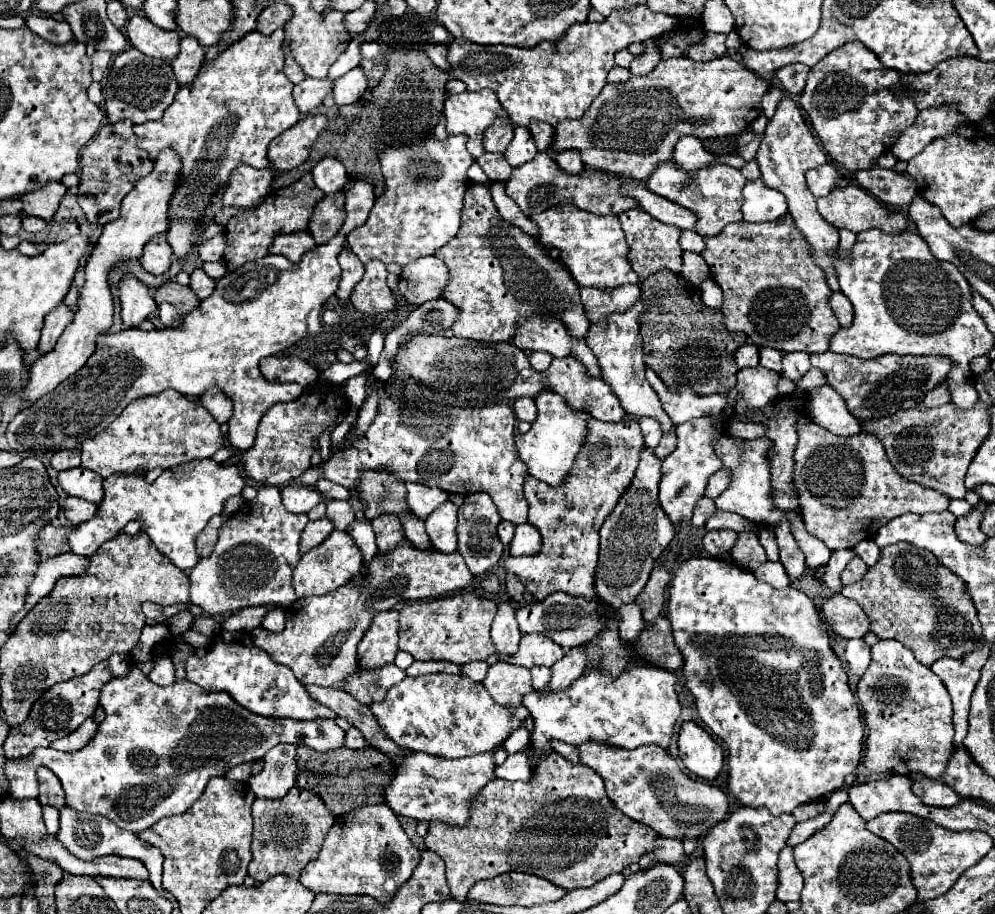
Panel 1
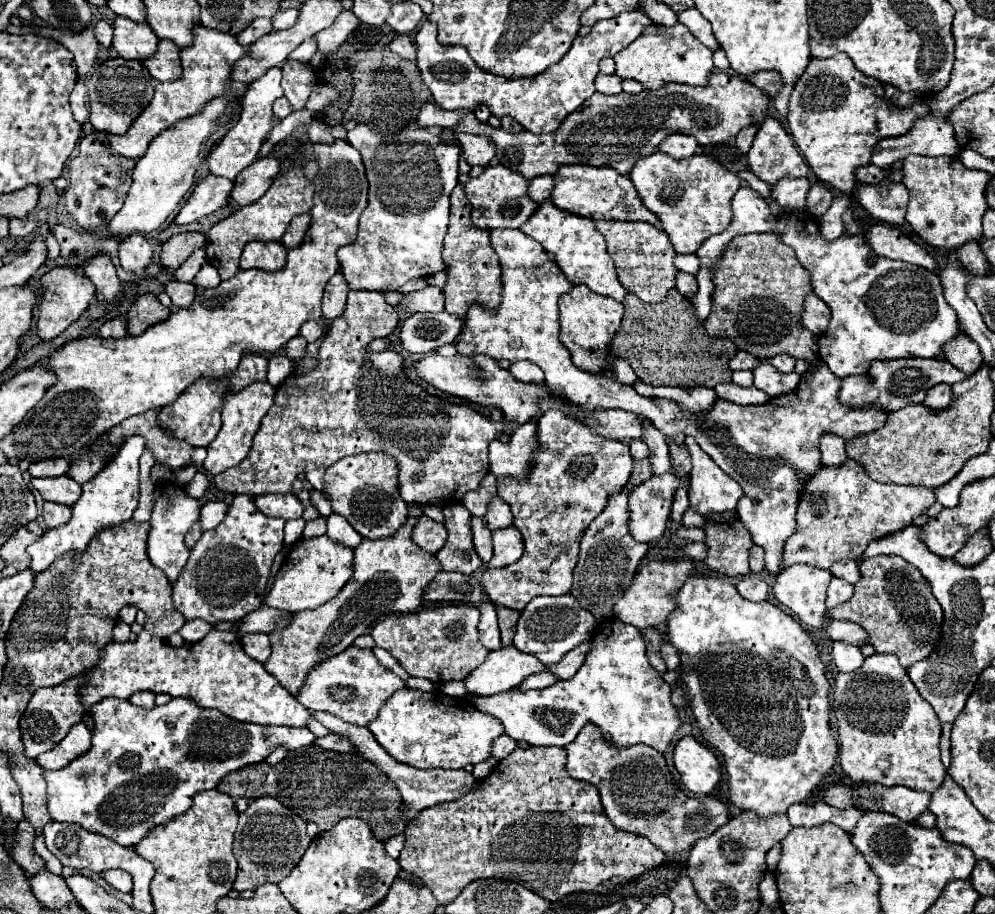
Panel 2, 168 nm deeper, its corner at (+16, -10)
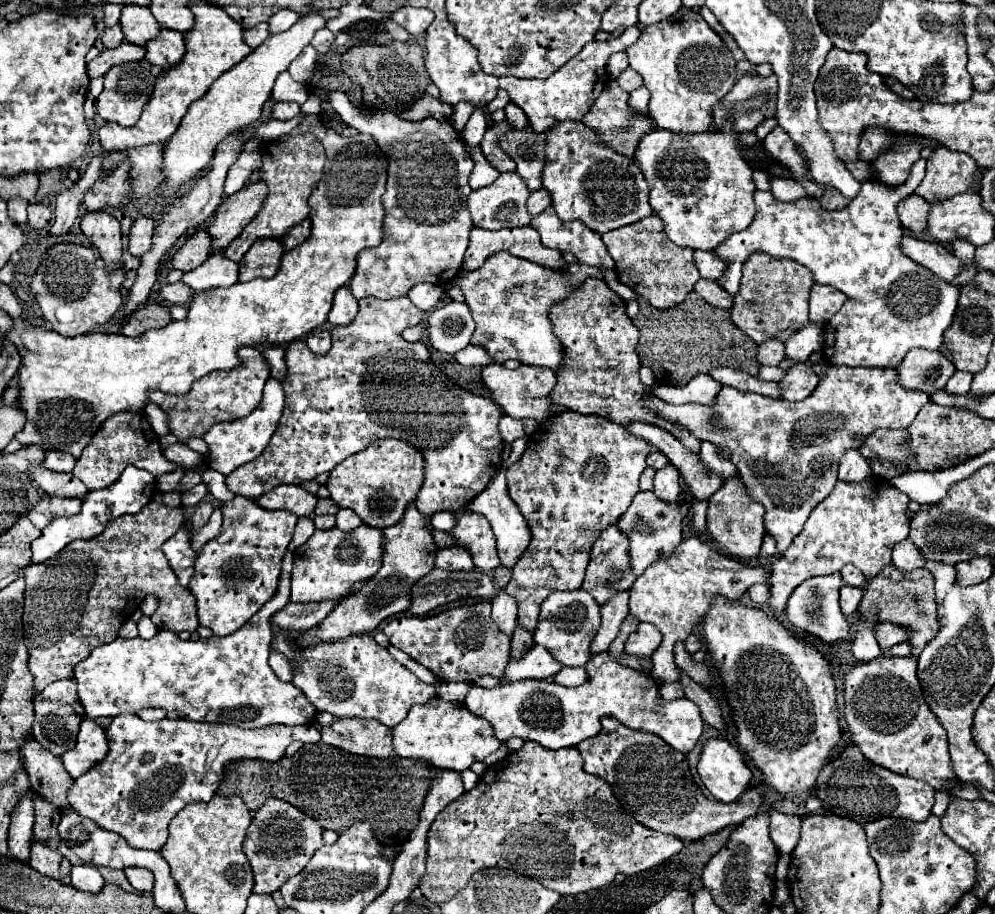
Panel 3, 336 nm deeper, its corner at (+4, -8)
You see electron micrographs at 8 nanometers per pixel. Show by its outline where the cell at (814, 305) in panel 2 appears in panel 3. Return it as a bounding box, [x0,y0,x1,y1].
[810,283,846,325]

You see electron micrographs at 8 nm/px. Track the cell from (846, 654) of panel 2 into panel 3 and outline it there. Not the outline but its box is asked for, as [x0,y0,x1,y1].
[852,617,882,663]

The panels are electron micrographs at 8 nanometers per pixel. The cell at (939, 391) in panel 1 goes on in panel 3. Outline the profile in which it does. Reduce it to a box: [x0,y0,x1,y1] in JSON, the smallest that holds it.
[946,371,972,395]

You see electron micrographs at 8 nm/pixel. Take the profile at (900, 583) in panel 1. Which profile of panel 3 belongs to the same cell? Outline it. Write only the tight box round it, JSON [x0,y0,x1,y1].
[860,565,940,657]

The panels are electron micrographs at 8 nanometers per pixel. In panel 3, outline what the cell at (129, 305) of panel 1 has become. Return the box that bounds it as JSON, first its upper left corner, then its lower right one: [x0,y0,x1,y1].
[80,211,122,271]

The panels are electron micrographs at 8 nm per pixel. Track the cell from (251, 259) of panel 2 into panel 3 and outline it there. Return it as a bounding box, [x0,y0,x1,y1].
[238,239,284,283]

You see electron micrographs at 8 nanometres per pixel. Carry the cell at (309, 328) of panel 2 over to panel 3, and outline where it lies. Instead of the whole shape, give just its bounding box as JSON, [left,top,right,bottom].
[306,329,330,355]

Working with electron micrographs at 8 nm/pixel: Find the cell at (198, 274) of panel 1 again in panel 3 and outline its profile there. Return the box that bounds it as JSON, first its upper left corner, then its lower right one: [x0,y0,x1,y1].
[160,281,194,305]

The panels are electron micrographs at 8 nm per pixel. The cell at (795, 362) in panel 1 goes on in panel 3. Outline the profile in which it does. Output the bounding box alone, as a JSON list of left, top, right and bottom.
[786,321,822,363]

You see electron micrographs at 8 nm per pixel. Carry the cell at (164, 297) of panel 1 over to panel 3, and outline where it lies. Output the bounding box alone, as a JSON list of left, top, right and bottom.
[122,305,170,337]

